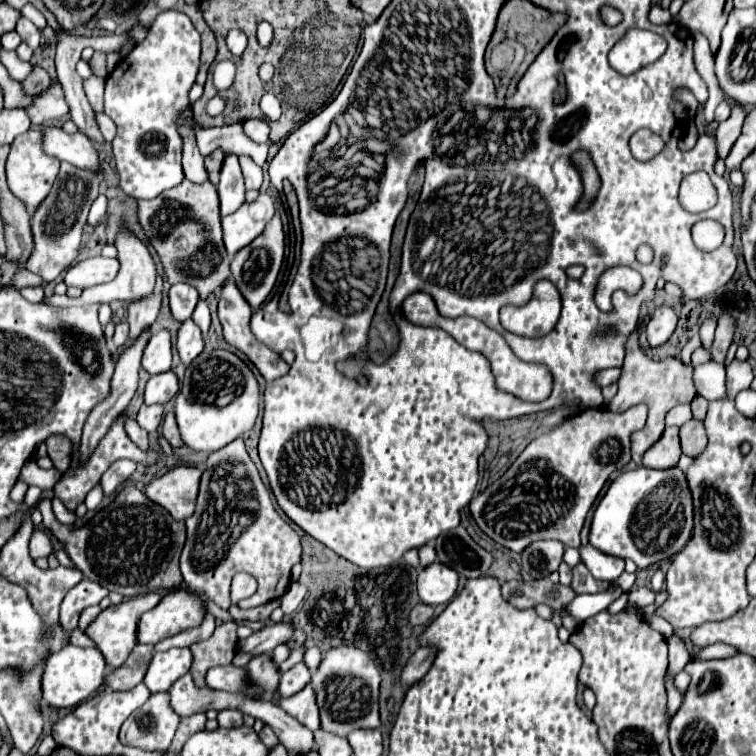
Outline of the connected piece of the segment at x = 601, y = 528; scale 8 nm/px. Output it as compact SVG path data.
M638 467L612 481L600 499L590 525L588 541L598 551L632 559L638 569L674 557L688 543L692 533L692 497L684 473L674 467L666 471Z

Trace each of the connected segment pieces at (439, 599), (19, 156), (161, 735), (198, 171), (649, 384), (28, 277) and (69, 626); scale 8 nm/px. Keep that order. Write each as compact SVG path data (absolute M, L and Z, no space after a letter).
M432 563L418 573L418 595L426 605L450 603L458 591L458 573L442 563Z
M32 127L32 129L28 129L26 133L22 133L14 139L10 155L8 155L8 163L6 163L6 177L8 177L10 191L20 201L24 201L28 211L36 211L36 207L40 207L40 203L48 197L48 191L52 189L52 183L58 175L58 169L60 169L60 161L56 157L48 157L42 151L42 133L40 133L40 129Z
M154 693L124 721L120 741L144 751L166 751L178 723L180 715L172 711L168 693Z
M180 125L180 137L184 139L184 147L182 147L184 175L186 175L190 181L194 181L194 183L204 183L204 181L208 181L208 173L204 171L202 155L198 153L198 147L196 147L194 129L192 129L190 125Z
M632 333L632 337L626 343L626 355L622 365L622 374L618 381L618 391L612 400L605 405L608 411L622 413L640 403L648 405L648 421L642 431L636 431L632 435L632 461L640 465L642 455L652 447L664 433L664 417L666 413L676 407L678 403L690 403L696 397L696 387L692 381L694 367L684 365L678 357L666 357L666 361L652 361L648 359L640 347L638 347L638 333Z
M18 269L12 277L12 285L16 289L22 289L22 287L30 287L30 285L44 285L44 279L40 279L38 275L32 275L28 273L26 269Z
M82 579L60 603L60 623L64 623L64 631L72 631L78 625L78 617L82 609L98 605L104 597L108 597L108 589L100 587L90 579Z

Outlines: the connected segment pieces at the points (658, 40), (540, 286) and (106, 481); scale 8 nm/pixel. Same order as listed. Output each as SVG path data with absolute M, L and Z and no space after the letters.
M632 29L618 41L618 45L612 47L610 65L618 73L630 75L660 59L664 51L666 41L660 35L644 29Z
M538 281L532 299L526 305L504 305L500 309L502 325L524 337L540 337L552 331L560 315L560 295L550 281Z
M120 459L108 467L108 471L102 475L100 483L104 487L104 495L114 495L118 487L134 473L136 463L130 459Z

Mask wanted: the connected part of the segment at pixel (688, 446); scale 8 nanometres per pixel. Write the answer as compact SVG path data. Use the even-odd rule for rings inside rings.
M692 419L686 425L682 425L680 427L680 441L682 441L682 453L684 455L688 455L688 457L700 455L700 451L704 451L706 443L708 443L704 423Z

